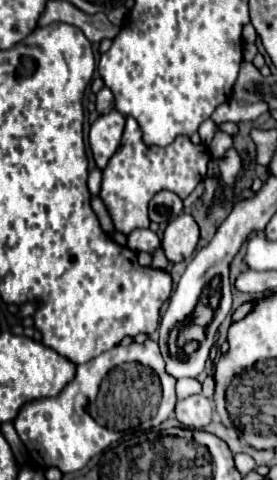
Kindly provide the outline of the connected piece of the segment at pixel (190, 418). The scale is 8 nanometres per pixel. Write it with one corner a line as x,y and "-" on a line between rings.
188,396
176,404
176,420
192,430
202,430
212,420
212,406
206,396

